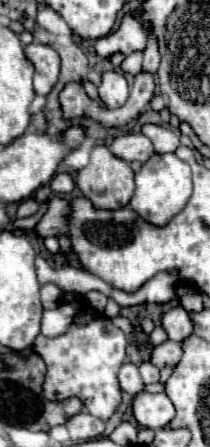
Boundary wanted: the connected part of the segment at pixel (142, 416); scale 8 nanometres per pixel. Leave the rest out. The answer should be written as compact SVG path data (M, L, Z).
M144 391L134 399L132 407L134 407L136 421L148 429L162 429L176 415L176 409L166 393L152 395L152 393Z

